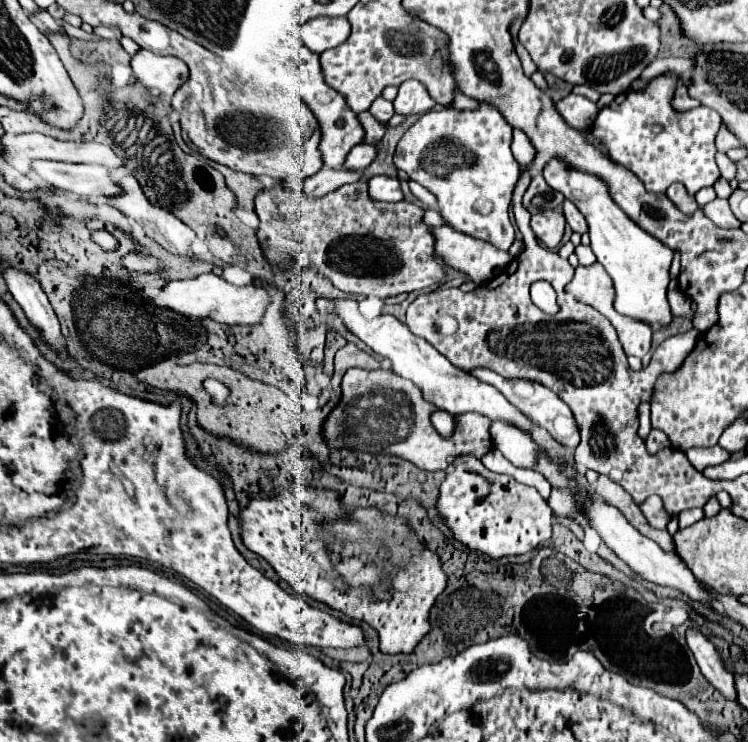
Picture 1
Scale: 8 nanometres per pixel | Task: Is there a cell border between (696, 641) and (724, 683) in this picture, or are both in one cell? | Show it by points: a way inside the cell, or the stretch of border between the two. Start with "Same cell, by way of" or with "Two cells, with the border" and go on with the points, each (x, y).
Same cell, by way of (717, 670)

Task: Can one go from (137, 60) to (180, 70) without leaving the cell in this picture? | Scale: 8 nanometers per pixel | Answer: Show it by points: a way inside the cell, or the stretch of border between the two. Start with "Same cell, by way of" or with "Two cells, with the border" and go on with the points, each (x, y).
Same cell, by way of (159, 63)

